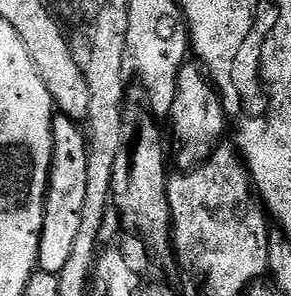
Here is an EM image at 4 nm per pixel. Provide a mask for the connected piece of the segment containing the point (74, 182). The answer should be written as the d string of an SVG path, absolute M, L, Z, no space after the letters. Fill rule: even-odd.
M55 114L53 119L53 163L50 186L46 191L44 227L41 229L38 269L57 273L64 269L80 228L87 190L87 140L83 128L70 117Z

